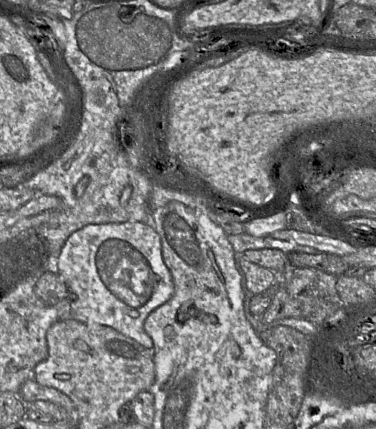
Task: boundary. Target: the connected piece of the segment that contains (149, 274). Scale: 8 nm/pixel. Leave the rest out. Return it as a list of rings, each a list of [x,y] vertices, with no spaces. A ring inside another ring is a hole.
[[[141,222],[89,224],[72,233],[57,259],[57,273],[64,281],[71,303],[71,317],[87,324],[111,327],[152,349],[152,338],[144,330],[147,316],[172,297],[175,287],[163,256],[161,239],[156,230]]]

